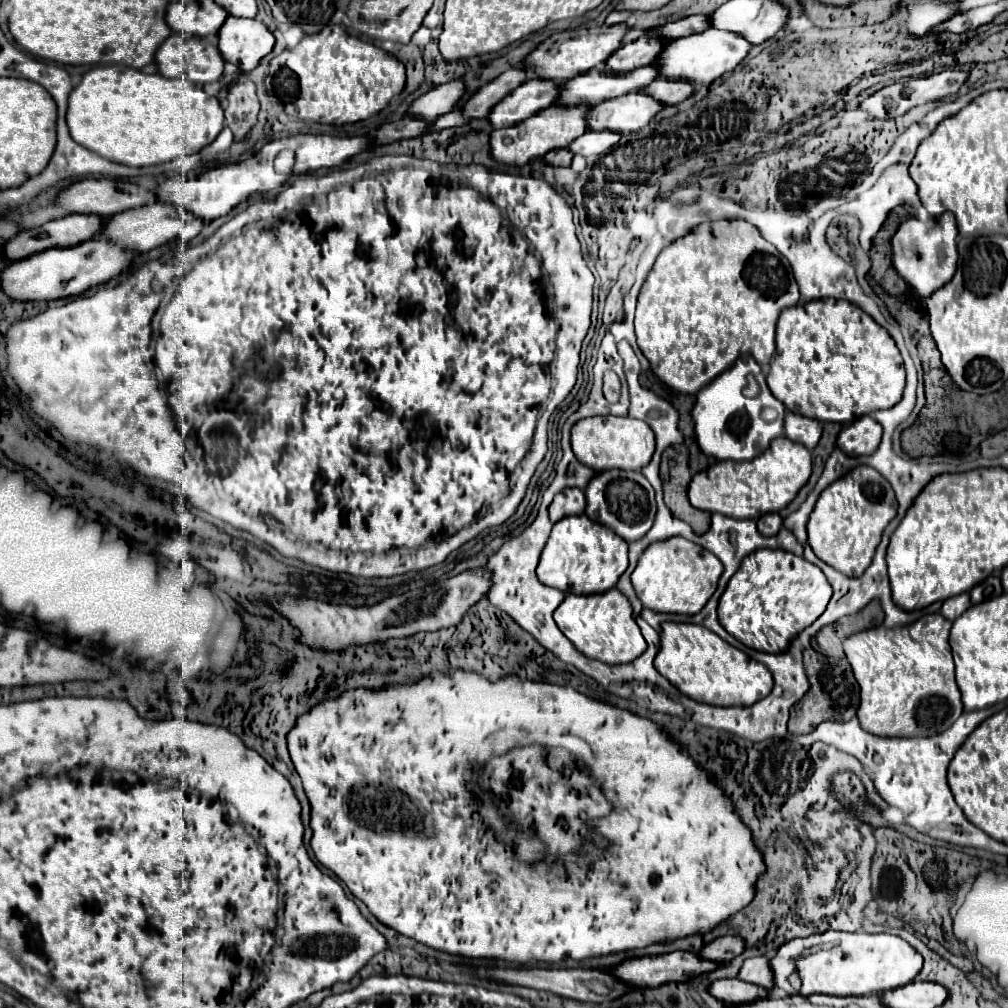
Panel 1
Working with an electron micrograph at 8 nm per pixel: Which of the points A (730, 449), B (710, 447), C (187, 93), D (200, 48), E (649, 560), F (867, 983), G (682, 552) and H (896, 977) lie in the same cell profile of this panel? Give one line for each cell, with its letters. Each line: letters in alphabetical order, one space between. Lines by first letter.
A B
C
D
E G
F H

